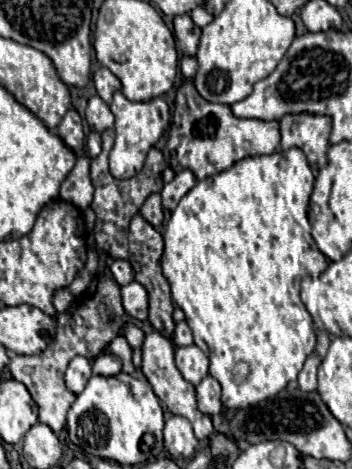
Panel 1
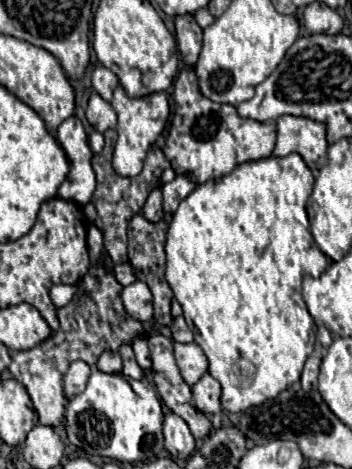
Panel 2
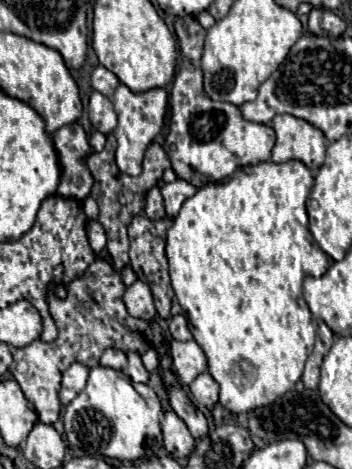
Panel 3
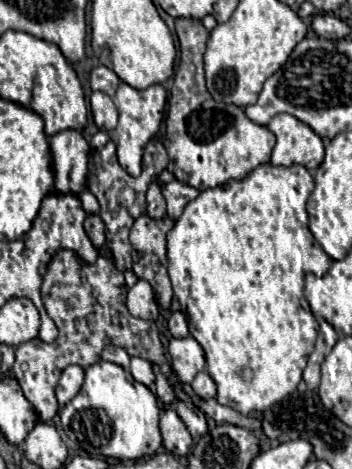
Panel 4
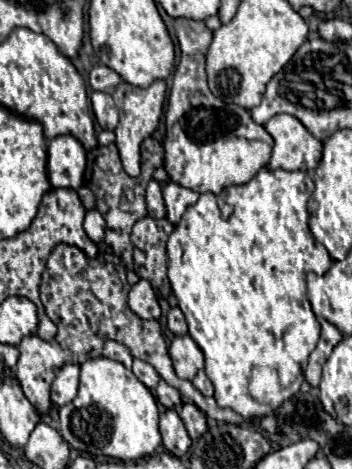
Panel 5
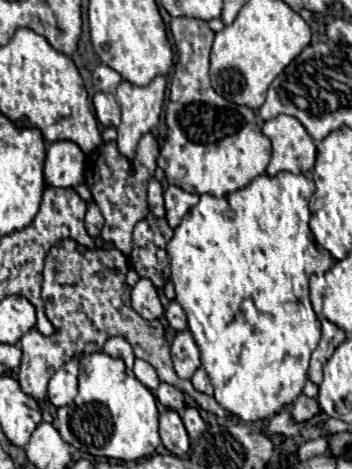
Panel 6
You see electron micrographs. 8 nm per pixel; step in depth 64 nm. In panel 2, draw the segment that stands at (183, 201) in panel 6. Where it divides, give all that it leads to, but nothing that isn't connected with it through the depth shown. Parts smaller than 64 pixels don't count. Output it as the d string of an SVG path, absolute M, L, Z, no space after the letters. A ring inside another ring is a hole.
M178 174L172 182L164 184L164 186L162 186L164 210L172 214L172 212L178 208L180 200L184 200L184 198L194 190L194 188L196 188L196 184L194 184L188 176L184 176L184 174Z

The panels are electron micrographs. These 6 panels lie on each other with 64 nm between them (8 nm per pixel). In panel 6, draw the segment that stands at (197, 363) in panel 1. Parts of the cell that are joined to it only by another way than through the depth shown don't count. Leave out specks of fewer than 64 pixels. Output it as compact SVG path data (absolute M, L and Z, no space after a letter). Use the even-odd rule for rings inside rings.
M188 330L178 332L170 350L172 350L172 362L176 368L176 374L180 378L192 378L196 368L200 368L200 350L192 340L192 334Z

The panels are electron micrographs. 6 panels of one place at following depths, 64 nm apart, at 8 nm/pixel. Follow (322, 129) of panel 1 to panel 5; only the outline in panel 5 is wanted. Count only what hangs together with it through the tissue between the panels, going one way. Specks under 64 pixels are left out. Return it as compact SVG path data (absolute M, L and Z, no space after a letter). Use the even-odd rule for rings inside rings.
M276 114L264 126L274 138L274 150L268 168L288 168L314 172L322 158L322 142L290 114Z

